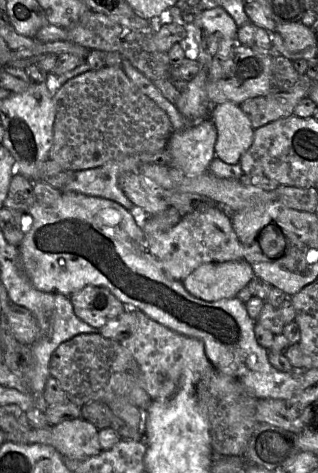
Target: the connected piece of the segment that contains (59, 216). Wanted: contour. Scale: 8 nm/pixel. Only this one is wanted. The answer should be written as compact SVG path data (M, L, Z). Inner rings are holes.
M63 191L54 204L45 206L36 201L26 213L32 217L32 225L18 250L24 272L36 289L69 297L85 286L105 287L128 308L140 310L181 335L201 340L213 367L223 374L236 378L257 399L286 400L300 386L301 371L281 372L270 364L268 350L259 345L255 338L256 322L249 316L245 303L236 296L213 302L197 298L185 289L182 281L171 278L158 265L145 251L145 232L135 212L130 212L108 199Z

